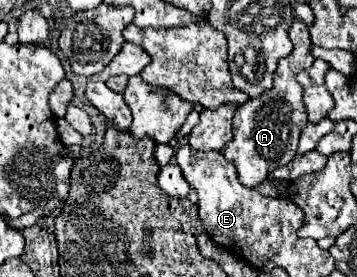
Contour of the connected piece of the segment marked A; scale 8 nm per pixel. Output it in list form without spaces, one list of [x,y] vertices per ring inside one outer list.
[[[293,18],[293,24],[289,26],[289,38],[293,42],[293,52],[287,58],[279,60],[279,66],[273,74],[273,88],[265,90],[259,98],[251,98],[241,104],[233,116],[233,140],[225,146],[223,154],[235,164],[241,184],[245,184],[247,188],[257,188],[269,176],[271,170],[285,166],[293,160],[297,152],[299,134],[307,124],[303,92],[295,76],[303,68],[311,66],[315,58],[311,56],[309,30],[303,20]]]

